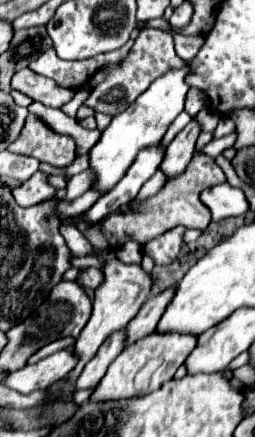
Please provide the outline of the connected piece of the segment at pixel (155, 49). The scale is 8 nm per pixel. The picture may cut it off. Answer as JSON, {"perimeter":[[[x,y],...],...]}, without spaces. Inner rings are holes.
{"perimeter":[[[145,27],[139,33],[139,37],[135,39],[135,45],[133,45],[131,53],[127,55],[127,59],[123,59],[119,65],[109,65],[111,73],[107,75],[107,79],[103,83],[99,83],[91,91],[91,95],[89,95],[89,99],[85,103],[91,105],[95,111],[117,115],[127,105],[131,105],[143,91],[147,91],[147,87],[157,77],[165,75],[171,69],[181,69],[181,67],[185,67],[185,61],[175,53],[171,33],[161,31],[161,29],[153,29],[153,27]]]}

